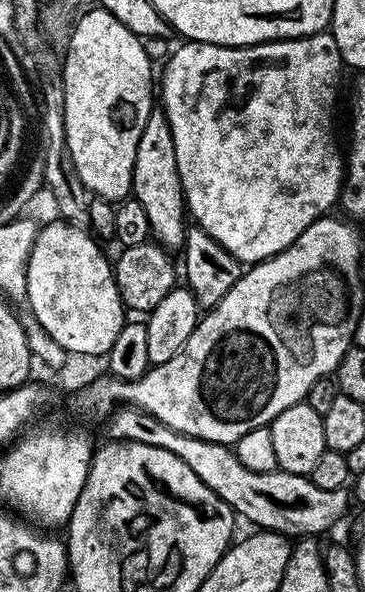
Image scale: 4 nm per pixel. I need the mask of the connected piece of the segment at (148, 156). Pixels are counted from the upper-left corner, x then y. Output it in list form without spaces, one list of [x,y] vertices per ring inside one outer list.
[[[154,109],[149,114],[147,126],[139,137],[139,149],[135,149],[131,195],[147,212],[150,236],[166,249],[184,248],[187,230],[185,191],[181,187],[179,165],[175,165],[175,139],[171,137],[171,127],[164,110]]]

